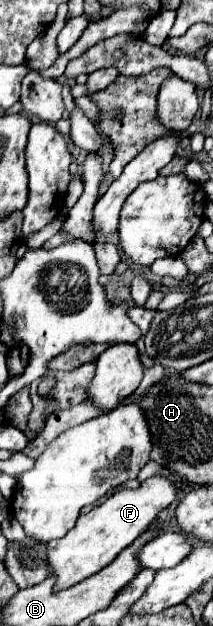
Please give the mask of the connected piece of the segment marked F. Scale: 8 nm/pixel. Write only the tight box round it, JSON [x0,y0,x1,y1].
[46,476,178,592]

